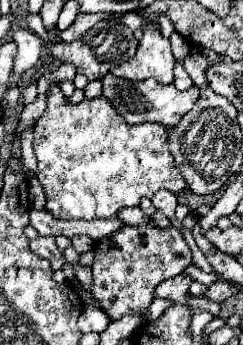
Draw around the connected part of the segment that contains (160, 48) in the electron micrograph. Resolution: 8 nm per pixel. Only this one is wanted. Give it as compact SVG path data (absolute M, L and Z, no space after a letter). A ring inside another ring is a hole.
M145 26L145 34L139 42L135 58L109 72L117 78L125 78L133 82L157 78L161 84L171 84L173 66L175 66L175 58L173 58L169 40L163 38L159 30Z

